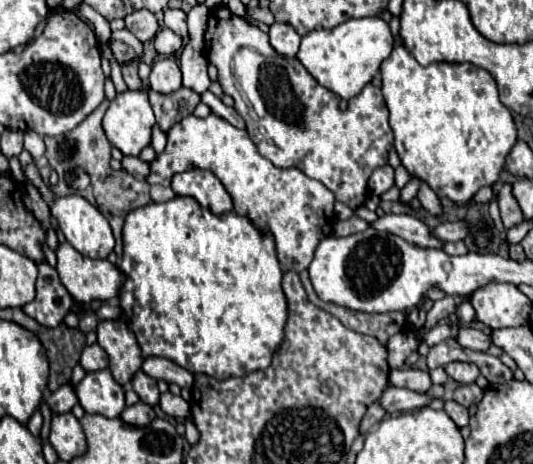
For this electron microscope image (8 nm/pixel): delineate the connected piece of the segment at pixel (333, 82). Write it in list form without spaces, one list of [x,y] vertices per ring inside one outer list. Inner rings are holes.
[[[352,18],[332,30],[314,30],[302,38],[298,60],[316,78],[316,82],[342,98],[356,96],[380,70],[380,64],[390,56],[394,38],[390,26],[378,18]]]

